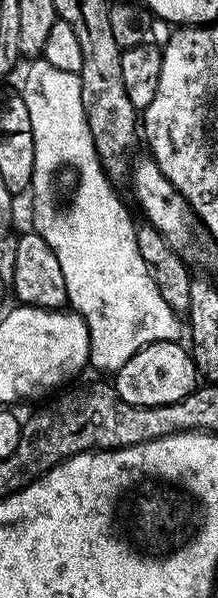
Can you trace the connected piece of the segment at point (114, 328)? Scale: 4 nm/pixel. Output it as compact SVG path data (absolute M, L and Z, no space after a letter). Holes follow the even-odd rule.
M32 62L28 68L28 73L24 76L24 89L22 95L26 102L26 110L30 110L30 130L34 130L34 158L37 160L36 172L32 175L32 187L30 189L30 197L32 196L32 224L31 227L42 238L46 238L46 242L50 245L50 250L54 250L58 262L62 265L62 275L66 277L66 294L68 295L68 304L75 311L80 313L80 317L86 325L86 345L88 344L88 360L100 372L108 372L114 374L122 366L126 366L126 362L130 362L130 358L134 358L134 354L138 354L140 348L150 346L154 342L166 342L167 340L179 341L182 336L182 320L172 308L166 304L166 298L162 298L162 294L158 292L158 286L154 286L154 278L150 278L150 270L146 270L146 262L142 262L142 254L138 254L138 242L136 241L136 224L132 216L128 213L126 205L120 201L120 196L115 192L113 181L108 179L104 173L104 167L100 165L100 156L96 153L94 146L94 138L90 134L90 126L88 119L84 113L84 99L82 98L82 82L77 73L70 70L58 70L58 66L50 66L43 62ZM44 160L69 160L76 167L76 189L72 192L72 201L68 204L68 209L63 212L56 205L56 196L52 193L52 168L48 164L44 164Z

